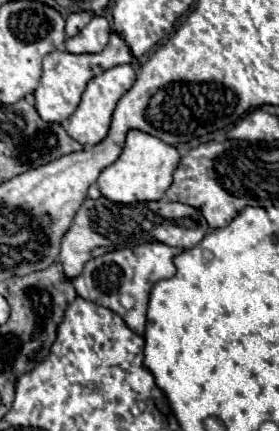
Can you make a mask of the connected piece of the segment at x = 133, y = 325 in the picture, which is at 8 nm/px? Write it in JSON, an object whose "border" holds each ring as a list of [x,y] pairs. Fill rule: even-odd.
{"border":[[[144,243],[144,245],[136,245],[136,247],[126,247],[126,249],[118,249],[118,251],[110,251],[110,253],[104,253],[92,261],[86,263],[84,271],[80,277],[76,277],[72,281],[74,289],[76,289],[76,295],[84,297],[84,299],[90,299],[102,307],[108,307],[112,311],[116,311],[124,321],[126,325],[136,333],[136,335],[144,335],[144,329],[146,329],[146,309],[148,309],[148,285],[154,285],[158,283],[160,279],[170,279],[174,273],[176,273],[176,267],[174,267],[174,257],[182,253],[180,249],[174,249],[174,247],[168,247],[164,243]],[[122,293],[130,293],[134,299],[136,299],[136,305],[132,311],[126,311],[118,297]]]}

